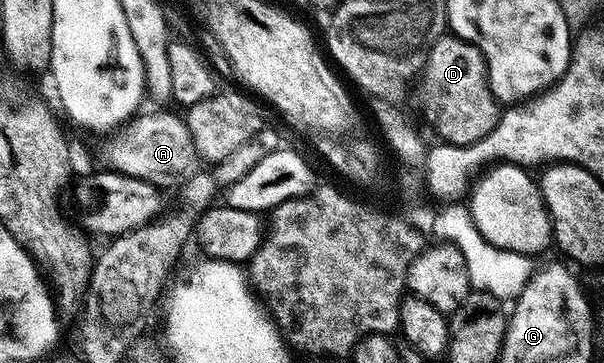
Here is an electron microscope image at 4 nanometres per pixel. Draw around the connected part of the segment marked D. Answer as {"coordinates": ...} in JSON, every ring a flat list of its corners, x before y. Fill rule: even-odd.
{"coordinates":[[447,35,448,37,440,37,436,42,431,42,430,48,427,50,428,62,422,65,422,73,424,69,424,117,432,124,432,129,437,133,441,142,450,145,473,145,478,139,482,139,486,135,490,135,490,131,494,131,494,127,500,122,500,115,502,112,501,106,498,104,495,97,492,95,492,88,488,85,488,69,484,65,484,56,478,51,478,47,474,47,469,41,463,41,461,37,455,35]]}

